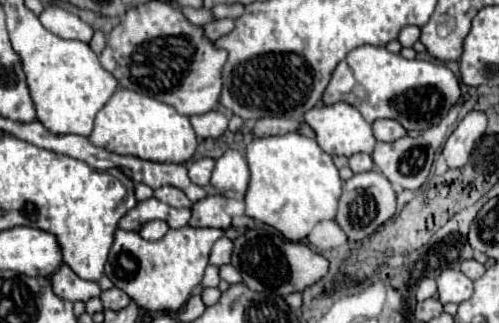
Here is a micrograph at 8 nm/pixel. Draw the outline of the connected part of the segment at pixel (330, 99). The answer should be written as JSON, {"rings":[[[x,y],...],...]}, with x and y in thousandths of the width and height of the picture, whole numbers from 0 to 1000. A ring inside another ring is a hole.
{"rings":[[[725,139],[701,158],[693,183],[673,201],[645,294],[649,325],[693,313],[709,325],[737,381],[749,381],[754,368],[794,368],[818,406],[850,406],[854,393],[874,387],[882,375],[882,344],[890,362],[918,307],[922,257],[894,201],[838,183],[818,189],[749,139]]]}

